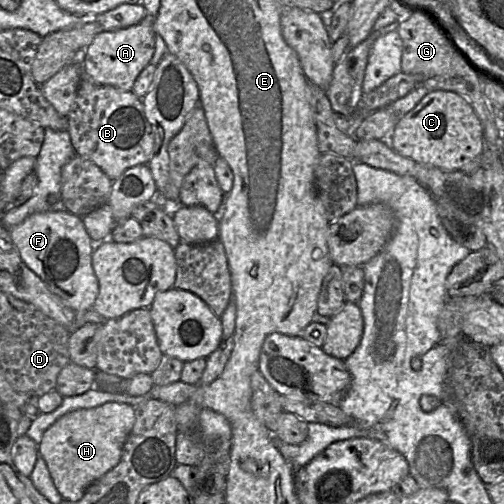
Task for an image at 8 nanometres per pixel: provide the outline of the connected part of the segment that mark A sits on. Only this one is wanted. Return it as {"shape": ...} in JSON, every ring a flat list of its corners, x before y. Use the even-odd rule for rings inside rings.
{"shape":[[147,15,140,23,119,30,103,30,85,49,84,77,101,85,130,91,141,73,151,62,155,51,154,16]]}

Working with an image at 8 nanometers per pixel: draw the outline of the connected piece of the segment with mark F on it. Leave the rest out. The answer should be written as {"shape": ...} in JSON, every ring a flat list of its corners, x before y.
{"shape":[[47,211,28,216,20,224,8,229,25,265,32,270,63,303,75,313,93,307,99,292,92,267,92,253,103,241,92,241,82,217,68,211]]}

